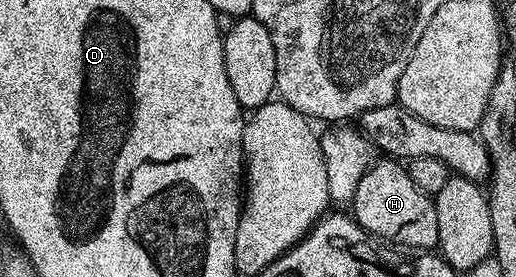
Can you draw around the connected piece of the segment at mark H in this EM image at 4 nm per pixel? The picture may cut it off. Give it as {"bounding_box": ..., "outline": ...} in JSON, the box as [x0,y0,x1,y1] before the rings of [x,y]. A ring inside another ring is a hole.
{"bounding_box":[351,159,439,251],"outline":[[[377,159],[359,179],[351,202],[351,216],[368,233],[409,251],[433,251],[439,239],[439,219],[434,198],[411,183],[408,168],[397,159]]]}

